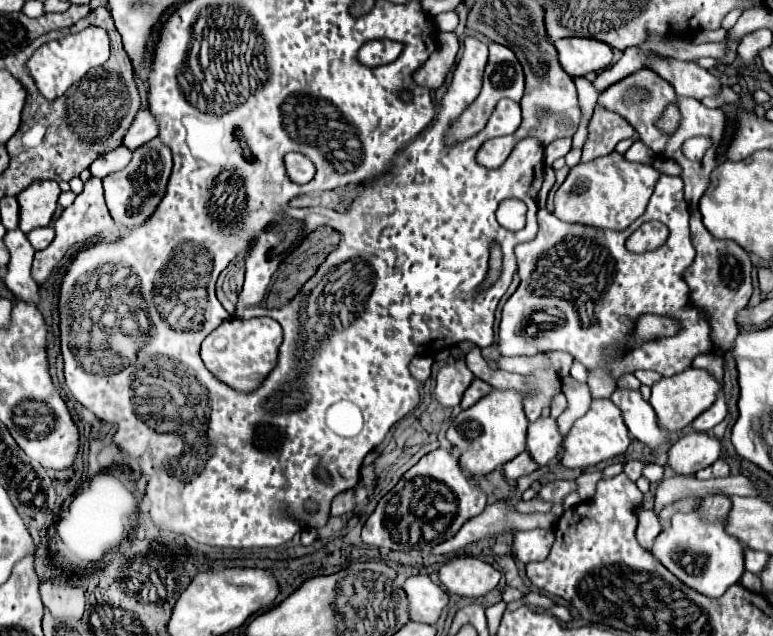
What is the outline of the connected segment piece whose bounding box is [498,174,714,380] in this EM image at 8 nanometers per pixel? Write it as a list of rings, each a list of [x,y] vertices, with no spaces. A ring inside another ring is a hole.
[[[666,174],[656,182],[646,212],[622,232],[562,222],[548,210],[540,210],[538,236],[516,246],[520,286],[502,308],[498,326],[500,354],[534,356],[544,350],[564,350],[588,370],[608,368],[616,380],[636,370],[654,370],[662,376],[674,376],[690,368],[696,356],[710,354],[714,350],[710,322],[702,310],[696,310],[688,286],[682,280],[682,272],[696,256],[690,242],[688,218],[682,178]],[[650,220],[660,220],[668,226],[668,240],[650,252],[628,252],[628,236]],[[646,312],[668,314],[682,324],[682,330],[672,338],[652,340],[632,348],[620,358],[606,358],[604,346],[626,346],[636,318]]]

